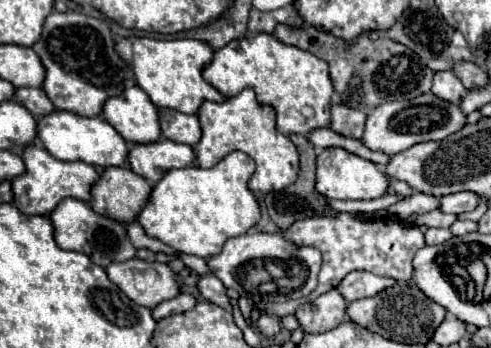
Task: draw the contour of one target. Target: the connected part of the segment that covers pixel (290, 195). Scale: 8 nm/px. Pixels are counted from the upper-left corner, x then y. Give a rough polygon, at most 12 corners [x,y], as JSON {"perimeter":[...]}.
{"perimeter":[[292,134],[300,174],[282,192],[266,194],[268,214],[282,230],[332,210],[314,188],[316,152]]}

